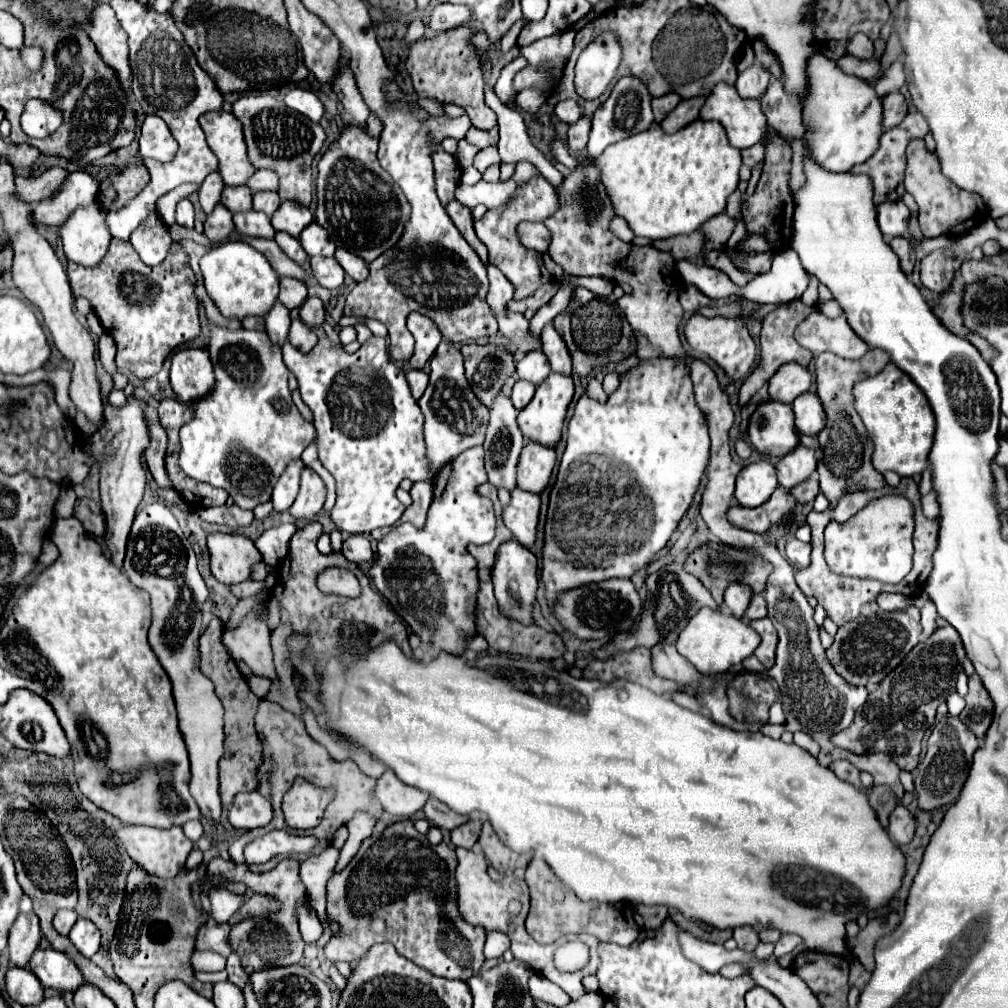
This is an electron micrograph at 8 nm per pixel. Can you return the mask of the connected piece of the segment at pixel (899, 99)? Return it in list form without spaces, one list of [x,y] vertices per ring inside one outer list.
[[[900,92],[889,93],[884,98],[886,103],[883,103],[883,128],[889,130],[901,124],[901,120],[907,116],[907,102]]]

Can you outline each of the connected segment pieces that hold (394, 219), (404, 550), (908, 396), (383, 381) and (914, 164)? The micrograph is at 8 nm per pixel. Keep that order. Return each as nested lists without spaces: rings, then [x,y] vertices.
[[[355,126],[345,128],[339,140],[335,140],[329,146],[329,150],[323,154],[317,168],[319,168],[319,176],[317,176],[319,202],[317,202],[315,222],[321,224],[329,232],[329,238],[333,240],[337,248],[345,248],[361,256],[369,264],[373,258],[389,250],[399,240],[405,228],[405,222],[409,220],[409,210],[411,210],[401,188],[399,186],[395,188],[391,176],[377,162],[377,140],[369,138],[363,128],[355,128]]]
[[[475,446],[459,454],[453,462],[449,462],[439,478],[433,482],[433,502],[429,508],[429,516],[423,528],[413,528],[413,524],[399,524],[389,532],[389,550],[381,550],[377,560],[371,566],[369,576],[377,590],[389,600],[391,608],[411,626],[415,634],[419,634],[421,642],[427,646],[431,658],[437,652],[461,654],[467,638],[475,636],[475,596],[477,596],[477,562],[467,552],[467,544],[485,544],[495,536],[495,512],[489,498],[483,498],[477,492],[477,486],[487,482],[487,472],[483,468],[483,448]]]
[[[889,362],[877,376],[857,382],[853,386],[853,396],[855,410],[875,444],[873,468],[881,474],[887,470],[897,472],[899,476],[921,474],[927,468],[927,456],[935,434],[935,416],[921,388]]]
[[[371,336],[355,354],[347,354],[343,346],[333,344],[329,338],[303,354],[289,342],[283,344],[283,362],[299,380],[303,402],[315,416],[317,454],[321,464],[333,474],[337,486],[337,502],[331,510],[331,520],[341,532],[369,534],[375,528],[393,526],[405,511],[405,506],[395,498],[395,490],[403,478],[413,482],[427,480],[427,460],[423,442],[423,414],[417,400],[411,396],[405,374],[397,368],[387,352],[387,342],[381,336]]]
[[[913,140],[907,146],[907,170],[905,170],[905,190],[915,198],[919,204],[919,224],[925,238],[937,238],[943,234],[961,236],[973,224],[987,218],[985,206],[977,194],[969,194],[957,188],[951,180],[941,174],[941,164],[937,154],[925,148],[923,140]]]

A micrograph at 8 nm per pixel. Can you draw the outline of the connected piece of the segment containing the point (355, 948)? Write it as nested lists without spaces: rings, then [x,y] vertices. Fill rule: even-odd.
[[[411,820],[395,822],[387,826],[383,834],[373,834],[363,840],[357,856],[347,864],[347,868],[333,874],[327,884],[327,914],[339,924],[339,932],[325,944],[325,958],[331,962],[351,964],[357,962],[373,944],[391,942],[401,956],[437,976],[469,980],[485,962],[485,930],[467,924],[459,912],[455,868],[455,852],[449,850],[445,842],[433,846],[427,836],[415,830]]]

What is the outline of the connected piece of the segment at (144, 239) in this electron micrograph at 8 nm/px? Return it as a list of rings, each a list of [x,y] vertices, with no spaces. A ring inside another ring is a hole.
[[[151,214],[147,222],[131,234],[131,244],[147,266],[157,266],[165,260],[171,246],[169,228],[157,218],[157,214]]]

